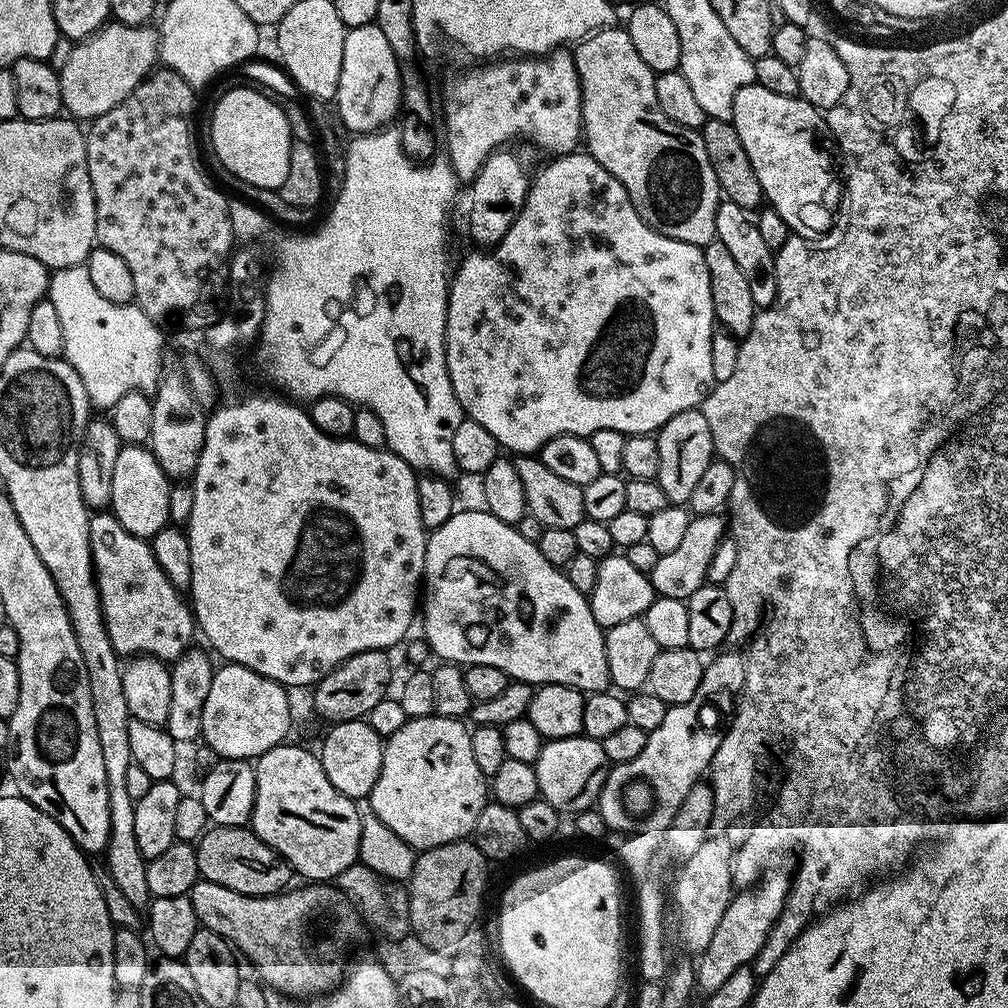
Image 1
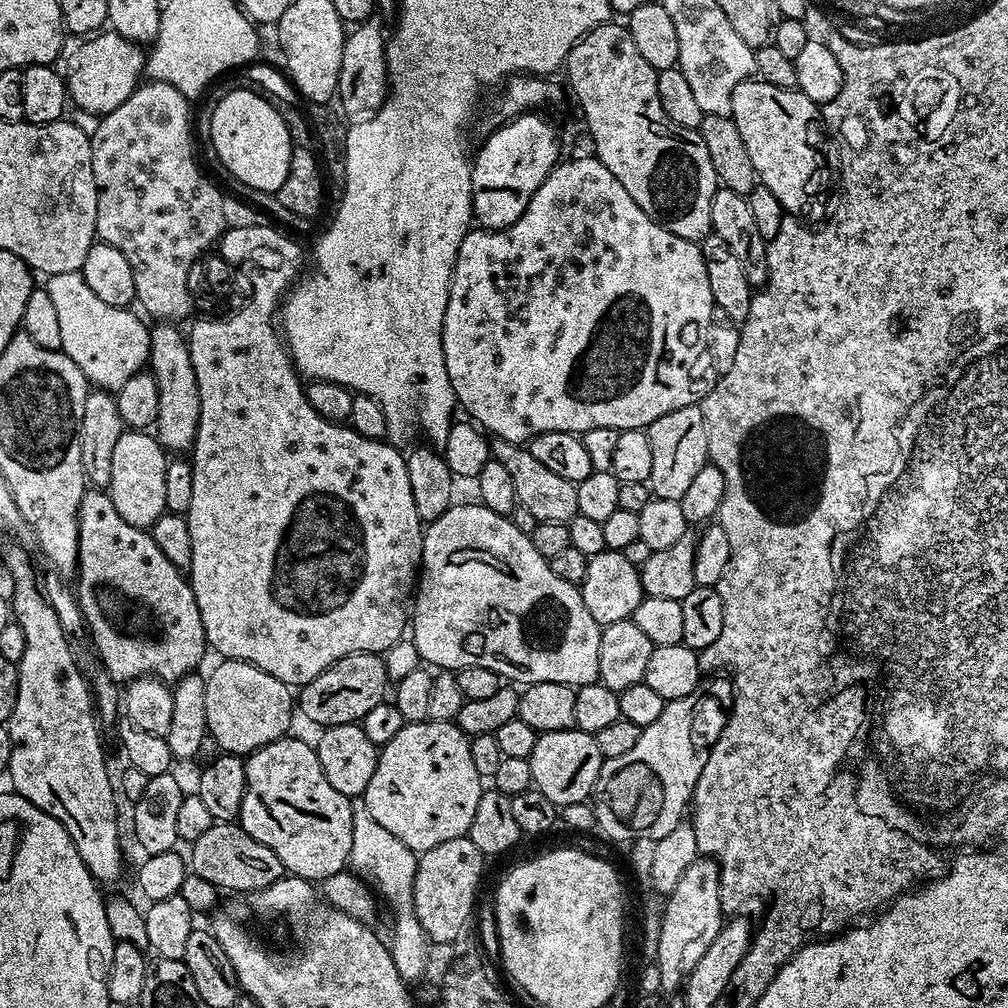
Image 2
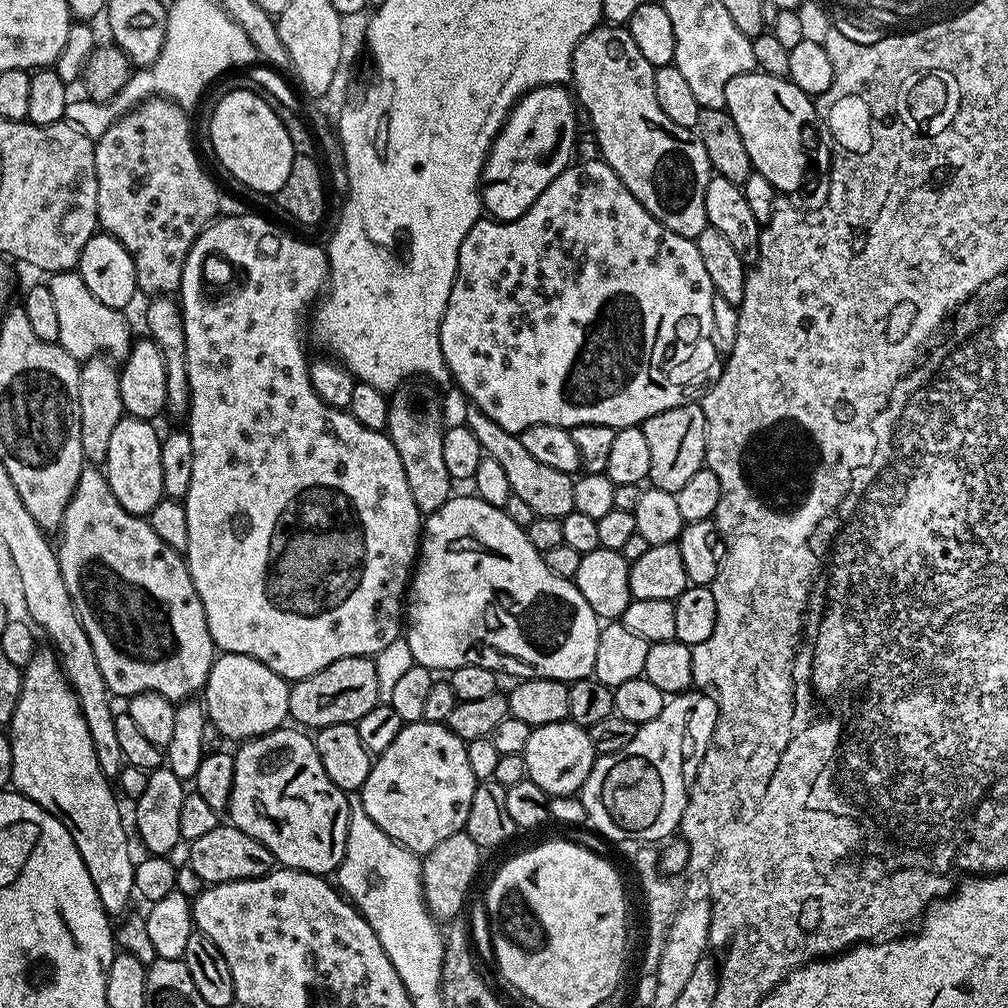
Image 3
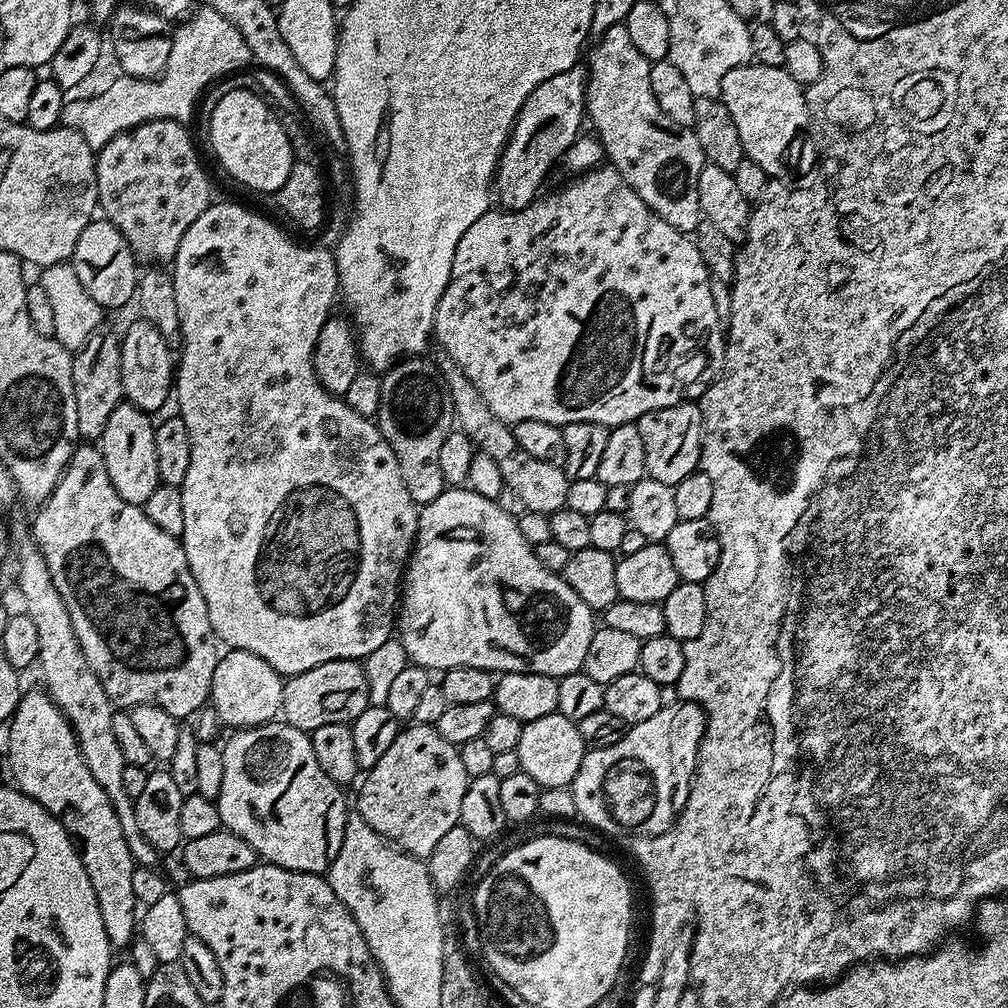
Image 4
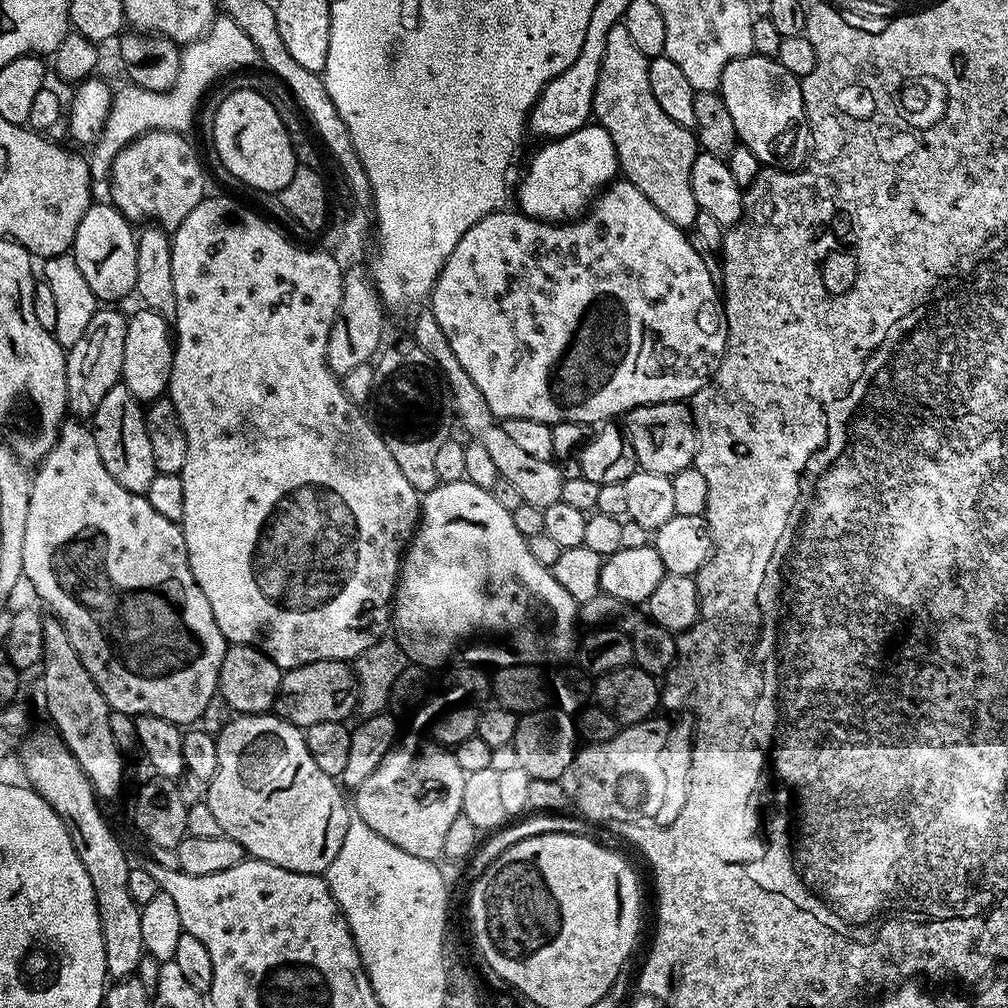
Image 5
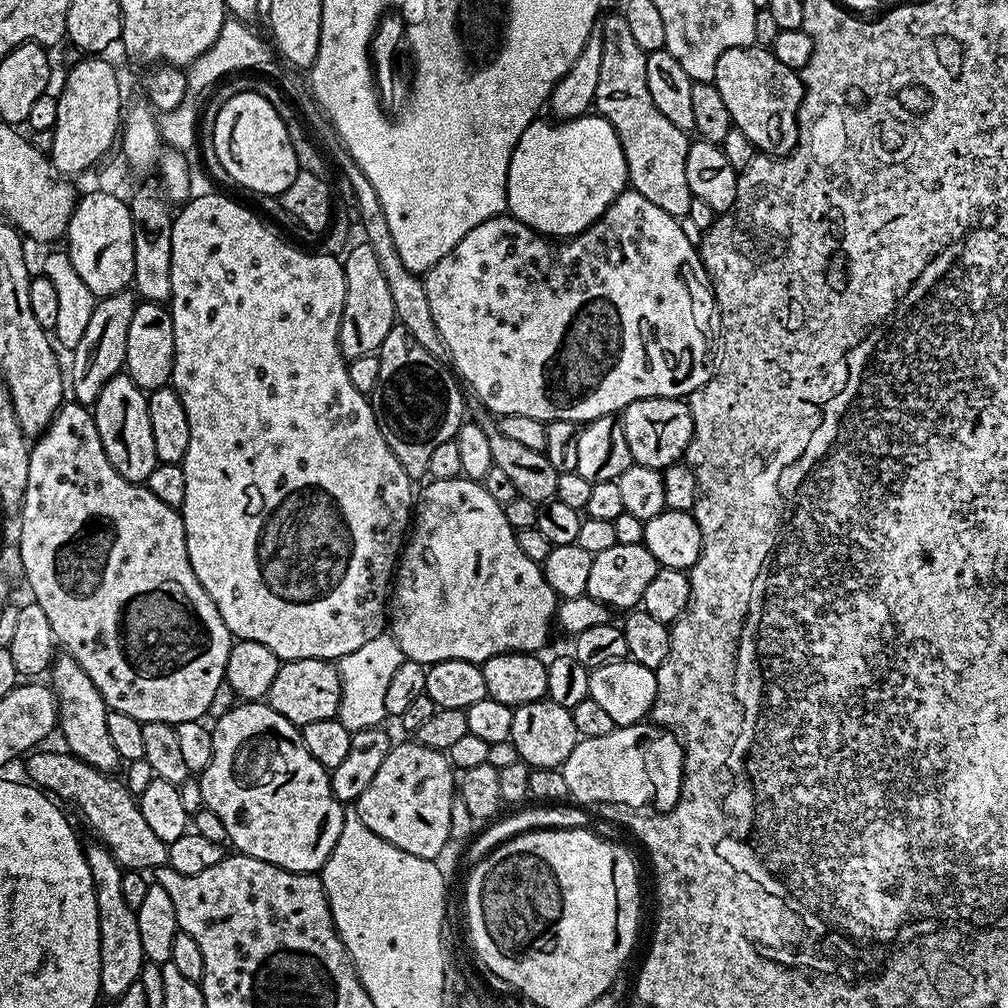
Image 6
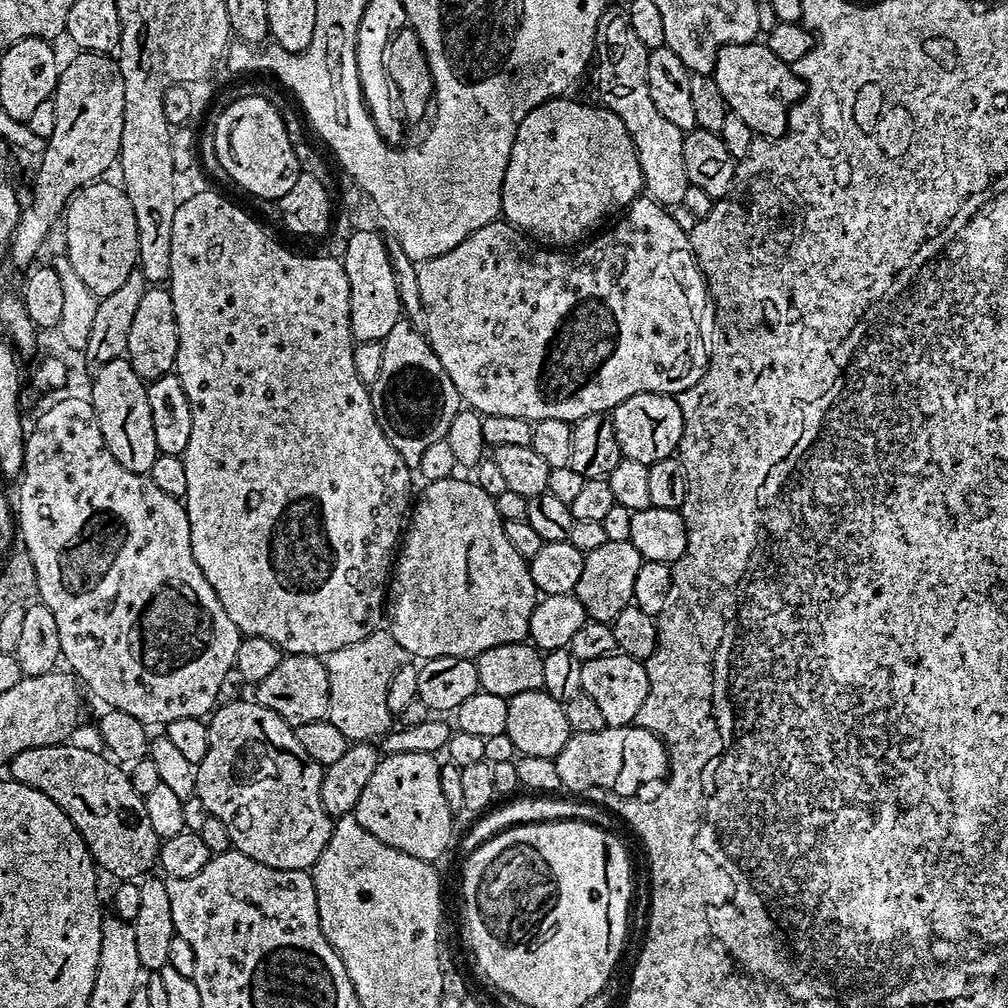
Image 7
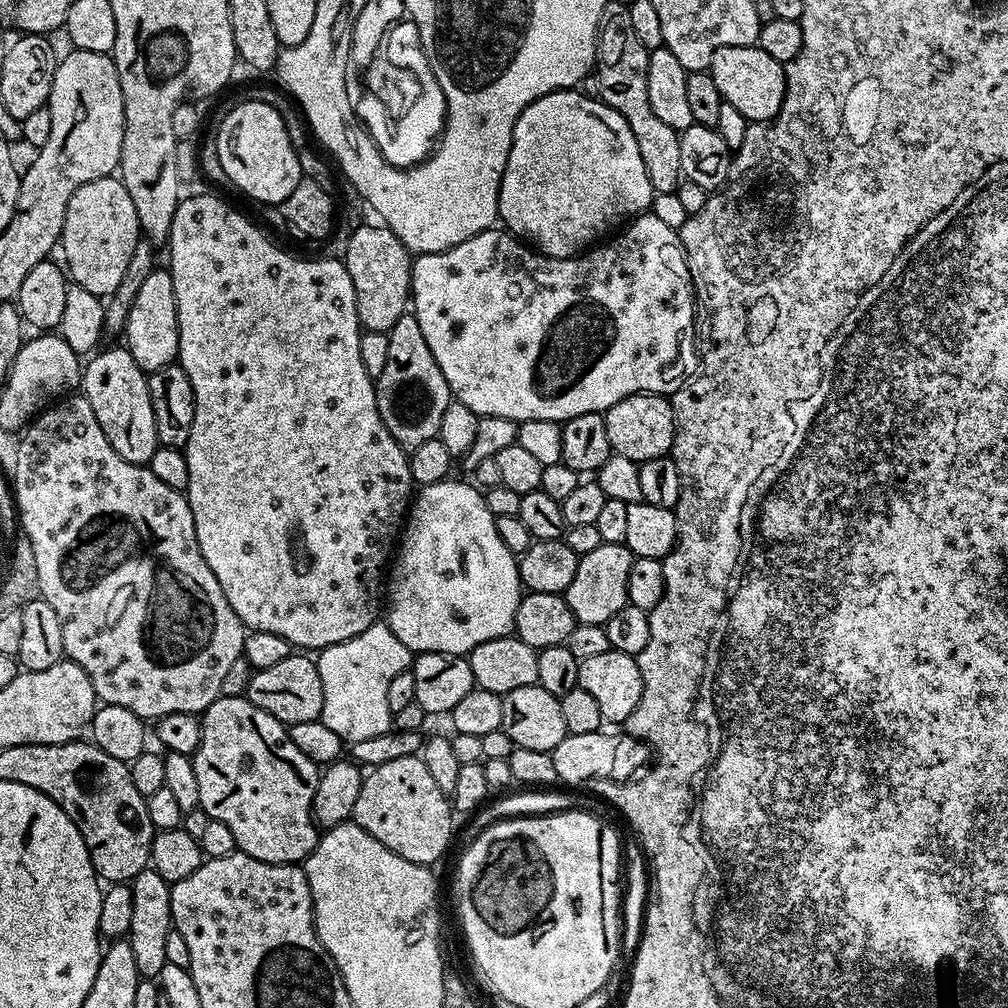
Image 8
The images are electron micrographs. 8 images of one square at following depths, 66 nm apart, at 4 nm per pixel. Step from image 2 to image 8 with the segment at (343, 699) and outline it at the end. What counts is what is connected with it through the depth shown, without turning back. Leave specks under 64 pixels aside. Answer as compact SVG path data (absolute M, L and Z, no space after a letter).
M293 654L282 658L282 662L277 662L275 666L255 669L251 675L246 699L252 703L253 708L266 710L266 714L278 718L285 726L320 719L324 705L322 678L311 655Z

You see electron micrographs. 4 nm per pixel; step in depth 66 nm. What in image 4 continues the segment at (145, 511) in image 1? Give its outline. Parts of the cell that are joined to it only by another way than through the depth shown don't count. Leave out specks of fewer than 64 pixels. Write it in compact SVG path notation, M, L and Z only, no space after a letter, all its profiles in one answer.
M121 402L114 414L110 414L106 430L102 430L100 435L98 447L104 459L106 474L110 474L114 490L118 490L118 494L122 494L122 498L131 504L143 506L146 498L150 498L150 494L154 494L160 485L158 454L154 454L155 433L154 420L149 413L133 404Z

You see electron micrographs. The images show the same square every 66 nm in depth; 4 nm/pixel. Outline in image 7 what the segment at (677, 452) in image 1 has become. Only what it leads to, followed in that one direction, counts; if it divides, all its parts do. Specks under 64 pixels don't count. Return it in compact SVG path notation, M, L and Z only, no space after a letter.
M639 392L611 409L610 415L625 460L650 465L673 455L679 449L684 433L684 418L675 395L667 392Z

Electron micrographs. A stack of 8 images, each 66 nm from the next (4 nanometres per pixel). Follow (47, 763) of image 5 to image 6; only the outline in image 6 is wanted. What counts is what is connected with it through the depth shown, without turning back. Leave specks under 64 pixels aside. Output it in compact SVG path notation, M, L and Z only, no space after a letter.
M100 842L84 848L84 857L90 866L90 874L98 902L98 930L100 931L100 991L105 997L115 998L126 994L130 986L138 983L142 966L146 963L142 950L142 937L138 931L136 910L122 898L124 872L110 850Z

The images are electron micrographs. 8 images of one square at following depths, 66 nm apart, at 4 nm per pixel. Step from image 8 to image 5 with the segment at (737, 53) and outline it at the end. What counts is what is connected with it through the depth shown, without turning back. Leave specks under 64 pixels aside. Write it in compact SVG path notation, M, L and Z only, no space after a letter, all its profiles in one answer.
M743 56L722 70L718 91L726 102L726 110L730 110L730 118L734 118L737 141L754 150L761 165L775 165L776 156L784 156L788 148L798 147L800 135L805 135L806 117L801 83L801 77L790 74L786 66L770 56Z

